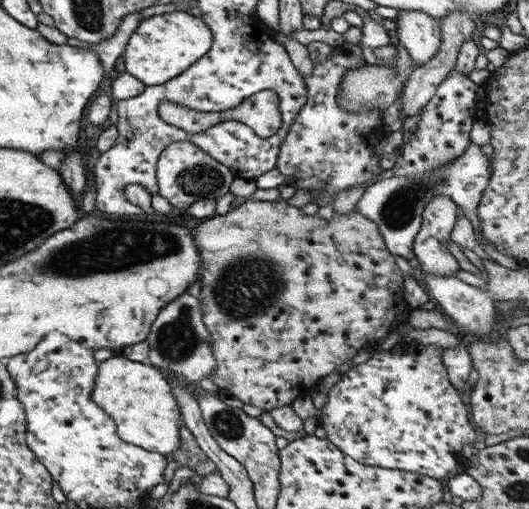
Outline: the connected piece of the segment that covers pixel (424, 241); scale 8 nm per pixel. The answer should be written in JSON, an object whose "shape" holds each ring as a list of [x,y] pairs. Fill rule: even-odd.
{"shape":[[[434,195],[422,209],[422,222],[419,231],[415,236],[412,250],[416,260],[420,263],[420,268],[416,272],[430,273],[431,275],[454,276],[454,272],[459,270],[458,263],[454,256],[448,251],[446,244],[449,241],[449,234],[457,219],[457,206],[444,195]]]}

